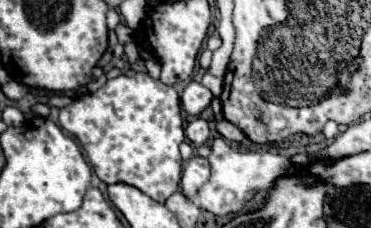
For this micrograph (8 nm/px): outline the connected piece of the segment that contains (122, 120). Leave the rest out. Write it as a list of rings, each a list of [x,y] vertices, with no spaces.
[[[140,71],[132,77],[116,77],[108,79],[102,89],[96,93],[86,93],[80,99],[72,101],[64,109],[60,109],[60,125],[78,137],[82,143],[96,175],[106,183],[126,183],[148,197],[152,197],[158,203],[164,203],[172,193],[180,189],[180,177],[182,177],[182,157],[178,151],[178,145],[184,141],[184,129],[182,129],[182,107],[180,97],[174,87],[164,85],[158,79],[152,79],[148,73]]]

